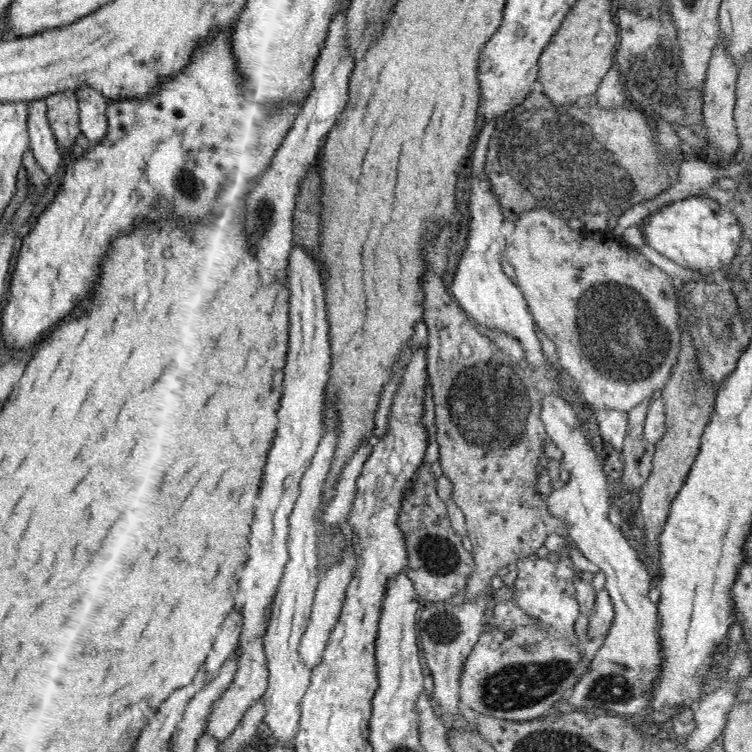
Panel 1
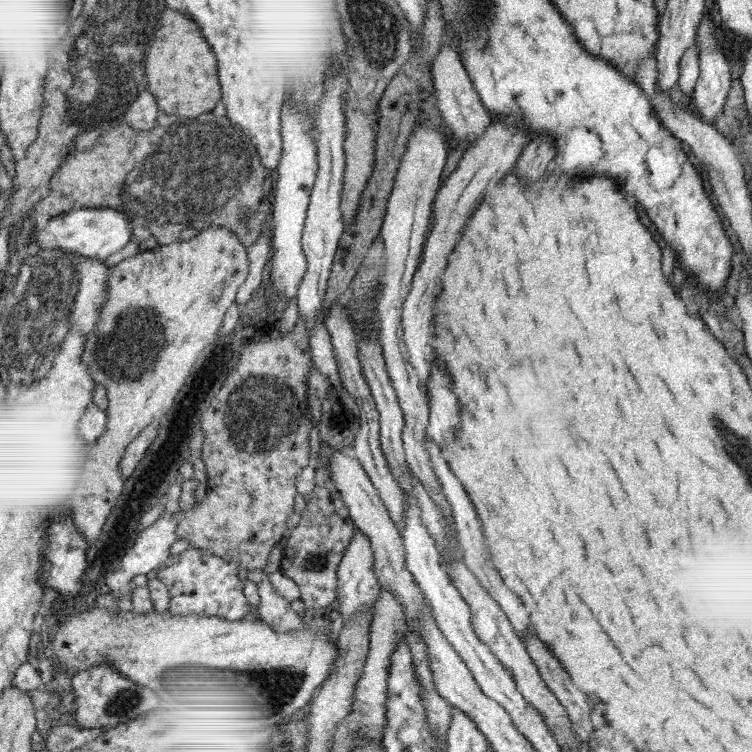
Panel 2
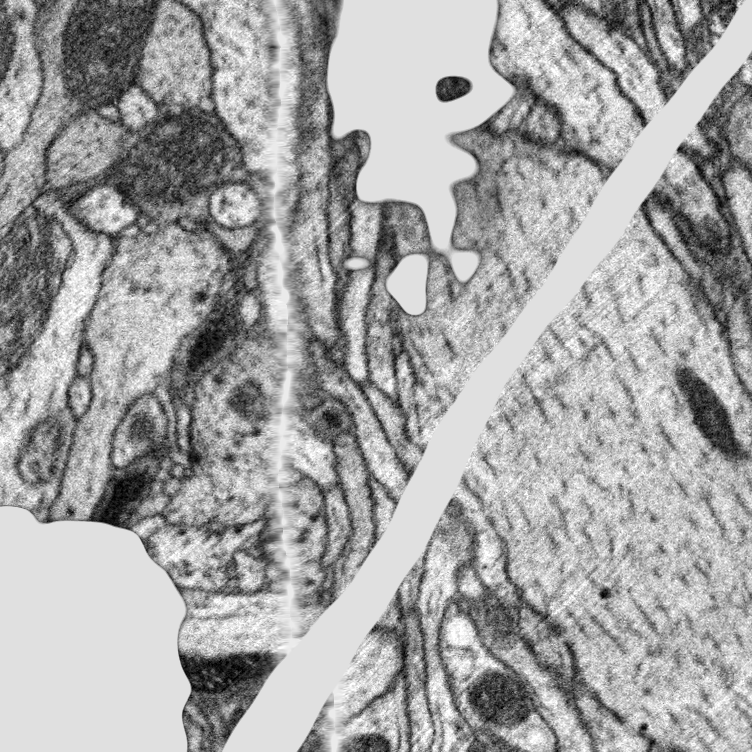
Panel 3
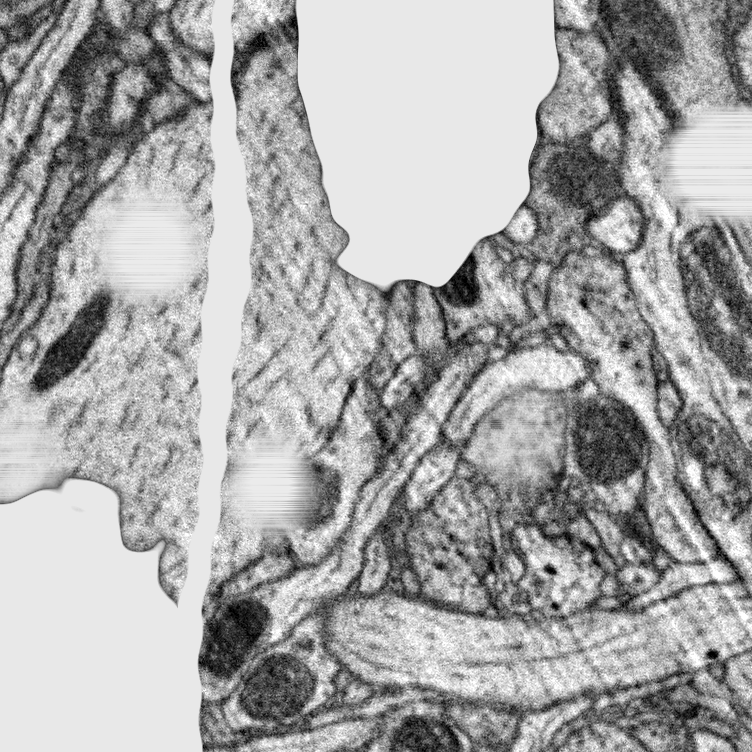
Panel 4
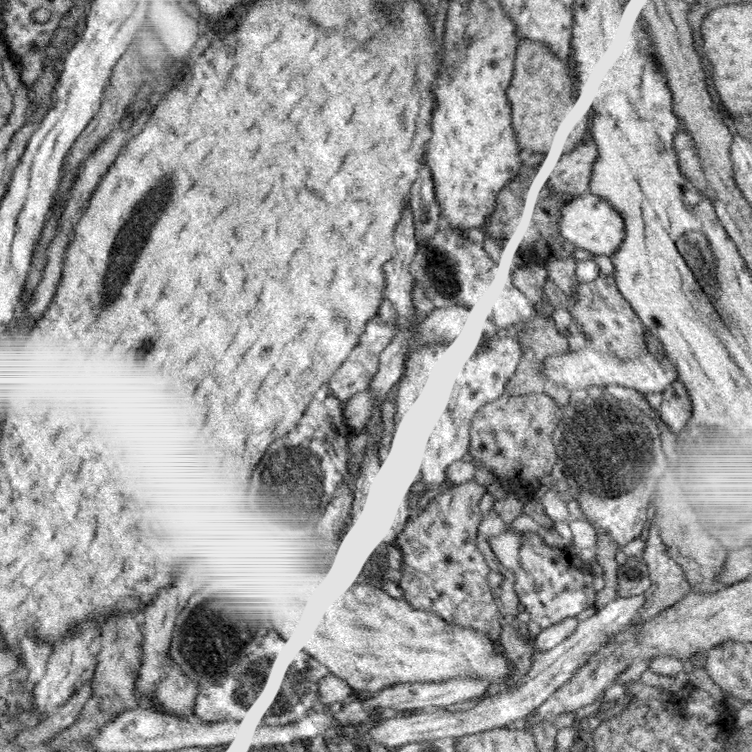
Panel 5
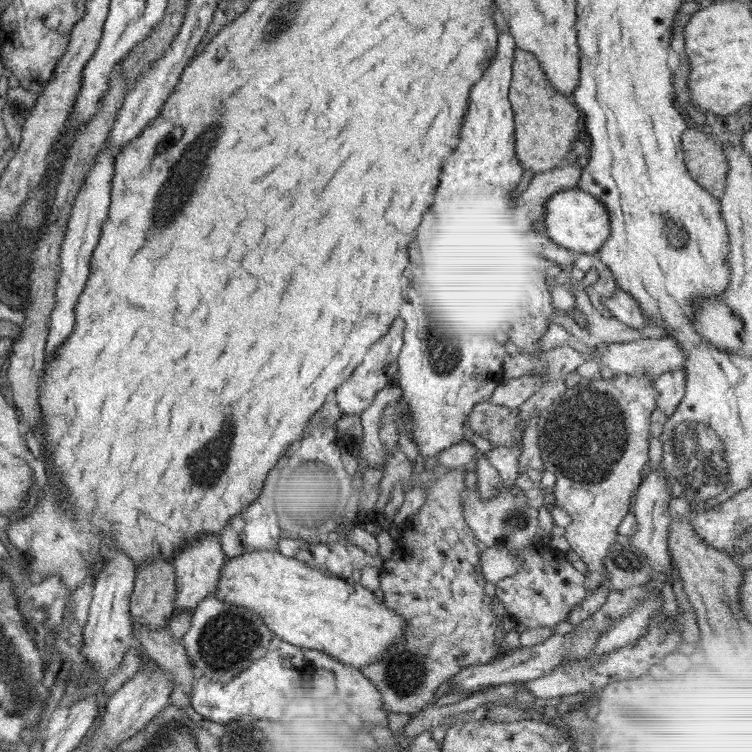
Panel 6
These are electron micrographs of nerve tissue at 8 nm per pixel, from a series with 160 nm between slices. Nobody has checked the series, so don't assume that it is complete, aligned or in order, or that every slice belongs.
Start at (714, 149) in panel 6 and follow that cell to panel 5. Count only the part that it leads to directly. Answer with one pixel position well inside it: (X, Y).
(689, 165)

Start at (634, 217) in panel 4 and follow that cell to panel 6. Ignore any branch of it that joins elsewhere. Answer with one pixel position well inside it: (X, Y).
(574, 220)

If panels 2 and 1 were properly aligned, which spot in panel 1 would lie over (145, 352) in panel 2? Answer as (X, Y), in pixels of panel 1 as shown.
(609, 344)

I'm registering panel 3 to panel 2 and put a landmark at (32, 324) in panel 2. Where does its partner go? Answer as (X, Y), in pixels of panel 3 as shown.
(14, 303)

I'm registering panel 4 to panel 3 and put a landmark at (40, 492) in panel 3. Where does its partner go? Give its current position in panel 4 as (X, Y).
(714, 510)

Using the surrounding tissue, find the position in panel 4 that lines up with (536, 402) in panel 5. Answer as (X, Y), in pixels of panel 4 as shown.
(538, 395)

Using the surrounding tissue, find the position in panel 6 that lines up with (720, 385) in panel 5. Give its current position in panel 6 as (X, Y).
(702, 375)

